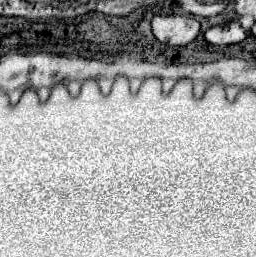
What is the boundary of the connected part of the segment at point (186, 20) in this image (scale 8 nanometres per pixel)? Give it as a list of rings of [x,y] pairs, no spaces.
[[[153,16],[153,34],[169,46],[185,46],[199,36],[199,20],[193,16]]]

